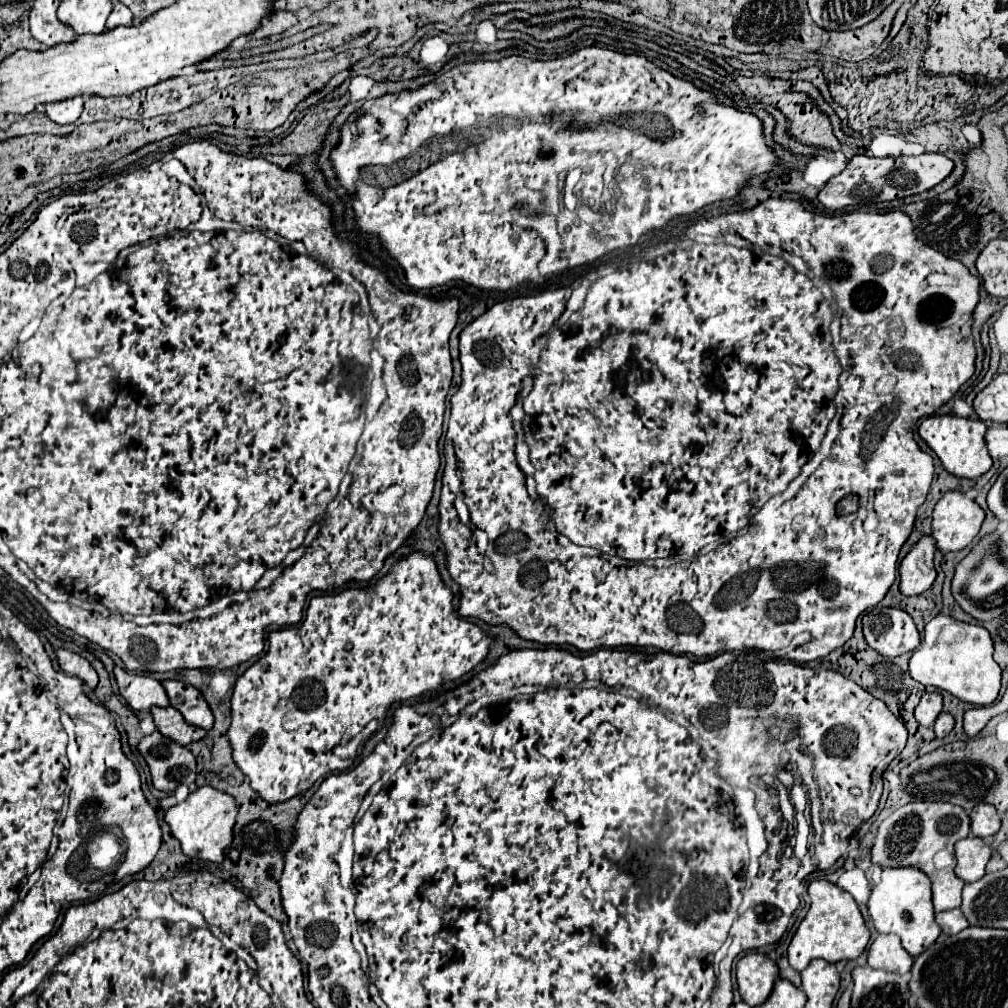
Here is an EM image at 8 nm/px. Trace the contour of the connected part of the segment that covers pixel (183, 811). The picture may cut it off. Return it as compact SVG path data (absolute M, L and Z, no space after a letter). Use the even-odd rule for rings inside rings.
M202 786L194 792L190 792L190 796L184 802L172 806L164 816L172 834L180 840L182 852L190 858L200 858L200 860L208 860L208 862L224 860L226 850L232 844L234 818L236 818L234 798L224 792L218 792L212 786Z

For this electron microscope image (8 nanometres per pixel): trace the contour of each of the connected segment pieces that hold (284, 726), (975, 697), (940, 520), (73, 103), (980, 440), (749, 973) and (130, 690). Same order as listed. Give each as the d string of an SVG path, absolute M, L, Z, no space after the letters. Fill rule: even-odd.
M410 552L410 554L402 556L398 562L394 562L392 568L388 570L388 574L382 576L376 584L366 586L366 588L346 588L346 590L342 590L336 596L314 596L310 600L308 610L306 610L306 618L300 624L270 632L268 634L268 652L266 652L266 656L258 658L236 680L234 694L232 694L232 700L230 700L232 722L230 722L230 728L226 730L226 738L228 738L230 748L232 748L234 764L242 770L244 776L250 778L250 788L256 790L260 794L260 798L266 800L266 802L270 802L270 804L272 802L284 802L284 800L290 800L290 798L306 792L308 788L312 788L312 784L318 778L322 778L322 776L326 776L326 774L330 774L334 770L348 770L354 764L354 760L342 760L342 758L334 756L334 748L336 746L348 744L356 734L360 734L366 728L366 724L370 720L374 720L374 718L378 718L378 720L386 718L386 714L388 714L388 710L390 710L390 706L394 702L406 702L410 698L422 696L424 692L436 692L442 684L454 682L454 680L462 678L466 672L470 672L474 666L478 666L482 660L486 660L494 638L488 636L480 626L476 626L476 624L464 620L462 616L458 616L456 610L454 610L454 606L452 606L452 600L454 600L454 594L444 584L442 576L438 572L434 556L432 554L424 554L424 552ZM358 648L362 648L362 652L370 652L370 656L378 656L378 658L358 658ZM282 698L288 700L284 708L278 706L278 702Z
M938 614L924 626L922 644L910 658L910 676L924 686L936 686L974 706L986 706L1000 692L1000 666L992 656L994 644L984 626Z
M958 490L946 492L932 512L932 536L942 552L966 548L984 522L984 510Z
M76 96L74 100L62 100L58 104L44 104L44 110L46 110L46 116L54 120L56 124L70 124L78 120L82 106L84 106L82 98Z
M940 414L940 416L928 416L920 428L918 434L922 440L938 454L942 466L960 478L978 478L980 474L988 472L992 466L992 458L984 444L984 432L986 424L978 418L960 418L954 414Z
M748 952L736 964L738 992L748 1006L762 1004L770 996L776 978L778 966L766 954Z
M120 666L114 668L114 676L120 694L126 698L132 710L148 710L150 706L168 706L168 696L158 680L126 672Z

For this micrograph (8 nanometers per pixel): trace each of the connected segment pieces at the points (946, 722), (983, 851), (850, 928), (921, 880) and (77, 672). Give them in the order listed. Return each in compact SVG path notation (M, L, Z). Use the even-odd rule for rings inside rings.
M942 712L938 718L936 718L936 724L934 724L934 732L936 732L936 738L944 738L954 726L954 718L946 712Z
M966 836L964 840L956 842L956 876L964 882L976 882L984 876L986 862L990 860L990 848L984 844L982 838Z
M812 880L808 886L808 896L810 896L808 914L800 922L792 942L788 946L790 966L800 972L814 958L822 958L832 964L838 960L856 960L864 952L864 948L870 940L870 930L866 928L864 918L858 910L858 904L854 902L854 898L828 880Z
M884 868L882 880L872 888L868 898L868 912L878 932L894 932L900 936L902 946L908 954L922 954L938 936L940 928L934 922L930 880L918 868Z
M60 648L60 650L56 652L56 658L58 658L58 664L60 664L60 668L62 668L64 672L68 672L68 674L80 678L86 686L96 688L96 684L98 684L98 674L96 674L96 670L90 666L90 662L88 662L86 658L82 658L82 656L78 656L78 654L66 650L66 648Z

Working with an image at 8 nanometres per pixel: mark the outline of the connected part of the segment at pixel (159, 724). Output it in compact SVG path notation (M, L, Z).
M168 706L168 708L150 708L150 712L154 716L156 728L164 736L168 736L170 740L174 740L176 744L186 746L186 744L190 744L194 740L200 740L206 734L206 730L186 724L186 720L182 718L182 714L176 708L172 708L172 706Z

